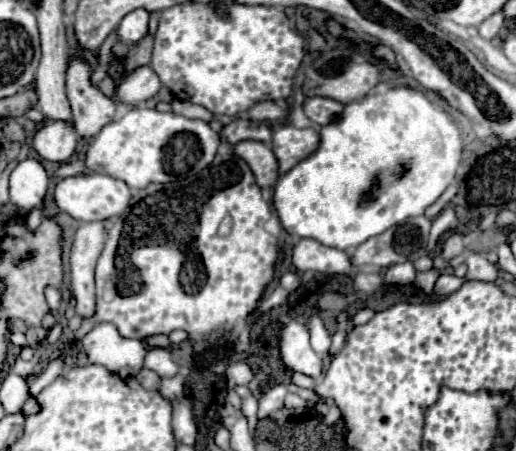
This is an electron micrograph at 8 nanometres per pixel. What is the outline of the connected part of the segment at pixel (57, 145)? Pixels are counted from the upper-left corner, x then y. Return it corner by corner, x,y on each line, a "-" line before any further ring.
46,120
44,126
34,136
34,150
44,160
50,160
50,162
68,162
70,156
74,154
76,142
78,142
78,136
76,136
76,132
74,132
72,126
64,126
64,122
48,122

